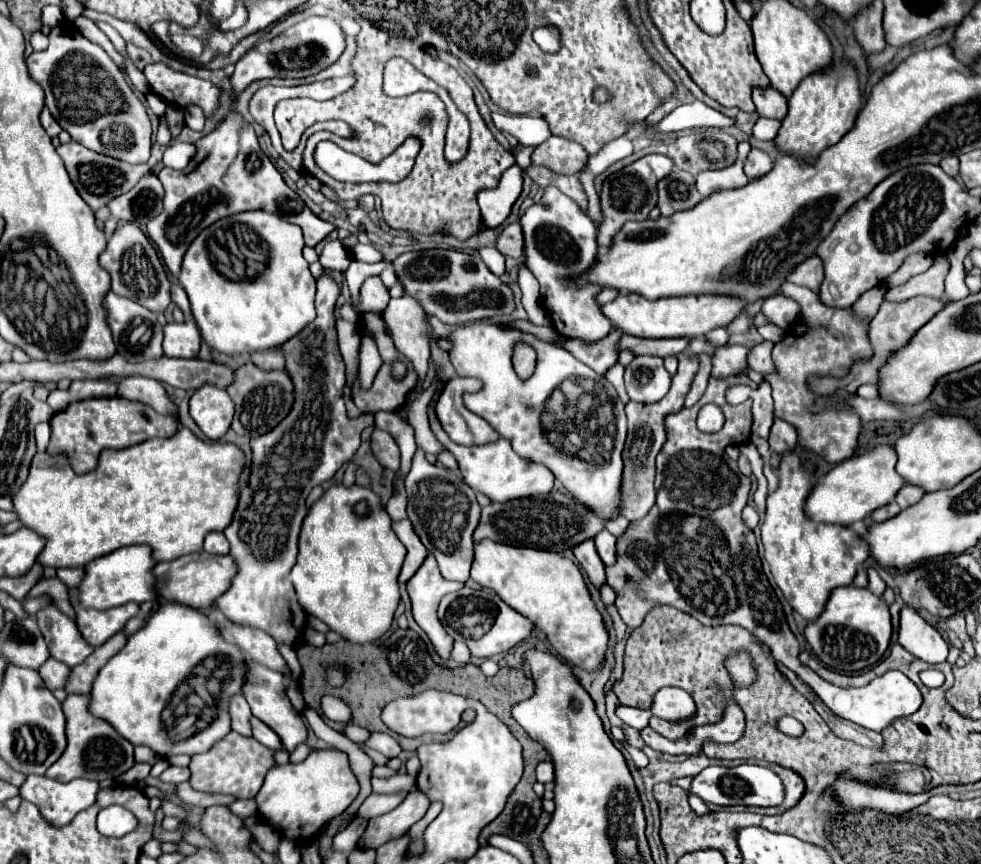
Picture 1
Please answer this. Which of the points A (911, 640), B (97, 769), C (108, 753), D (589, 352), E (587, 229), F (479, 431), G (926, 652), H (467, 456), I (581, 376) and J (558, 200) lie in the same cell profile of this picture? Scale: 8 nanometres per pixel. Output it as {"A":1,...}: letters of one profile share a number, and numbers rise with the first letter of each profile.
{"A":1,"B":2,"C":2,"D":3,"E":4,"F":5,"G":1,"H":6,"I":7,"J":4}

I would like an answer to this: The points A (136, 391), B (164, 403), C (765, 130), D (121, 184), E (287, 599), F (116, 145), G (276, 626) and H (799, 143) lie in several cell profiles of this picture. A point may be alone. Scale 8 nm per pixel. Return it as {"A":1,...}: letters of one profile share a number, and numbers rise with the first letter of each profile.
{"A":1,"B":1,"C":2,"D":3,"E":4,"F":5,"G":4,"H":6}

